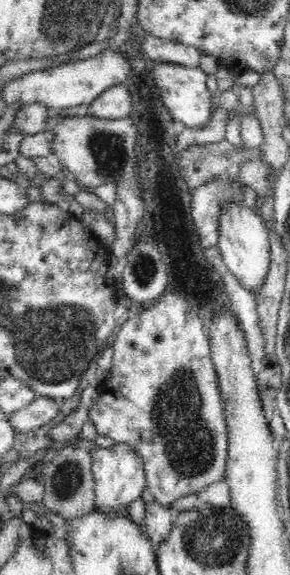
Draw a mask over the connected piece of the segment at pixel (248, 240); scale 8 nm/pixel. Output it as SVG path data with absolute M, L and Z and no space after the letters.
M234 199L223 207L219 219L217 246L221 250L224 269L231 271L241 287L247 291L260 291L267 279L269 261L271 261L269 239L270 230L265 227L263 218L256 213L255 209L250 209L243 205L243 202Z

